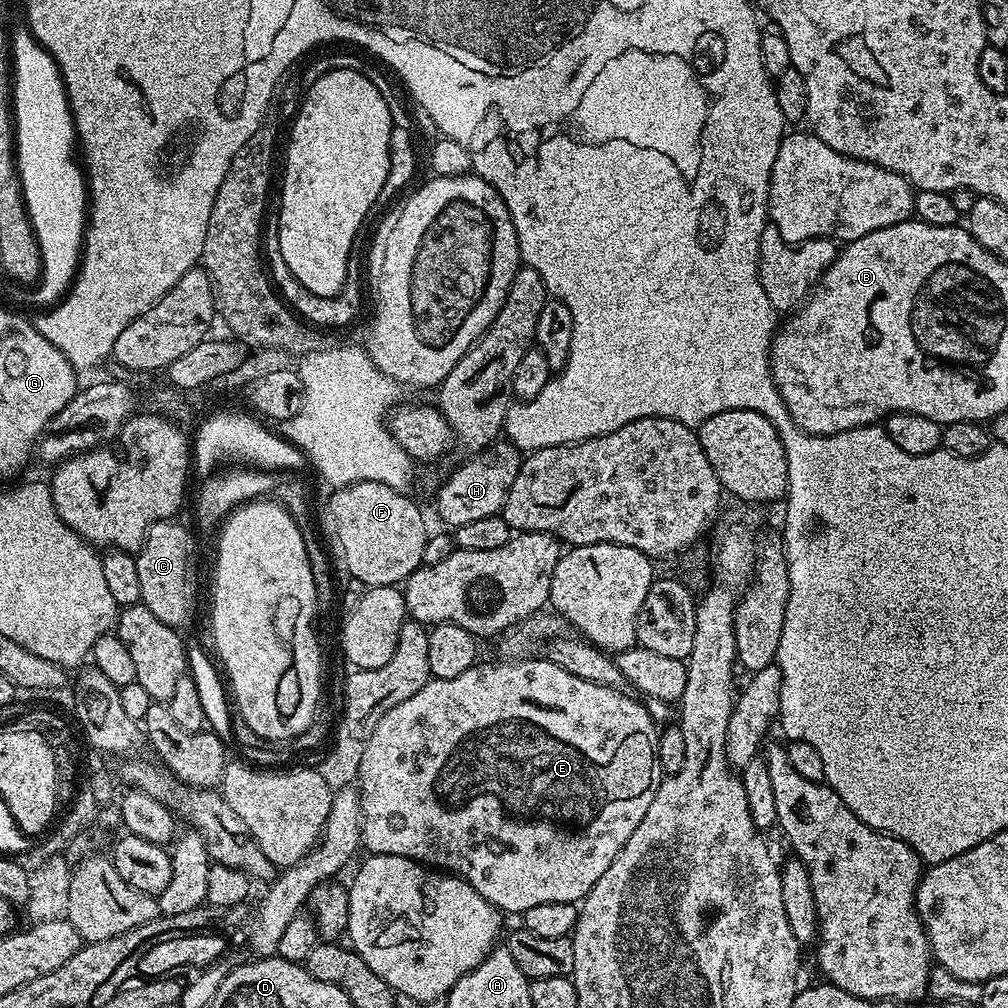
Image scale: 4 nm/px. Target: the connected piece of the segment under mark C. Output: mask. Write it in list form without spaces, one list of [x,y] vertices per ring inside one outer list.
[[[175,519],[159,520],[150,526],[144,545],[135,553],[138,578],[142,581],[140,603],[150,609],[166,626],[177,630],[192,620],[196,612],[196,592],[188,577],[188,532]]]

